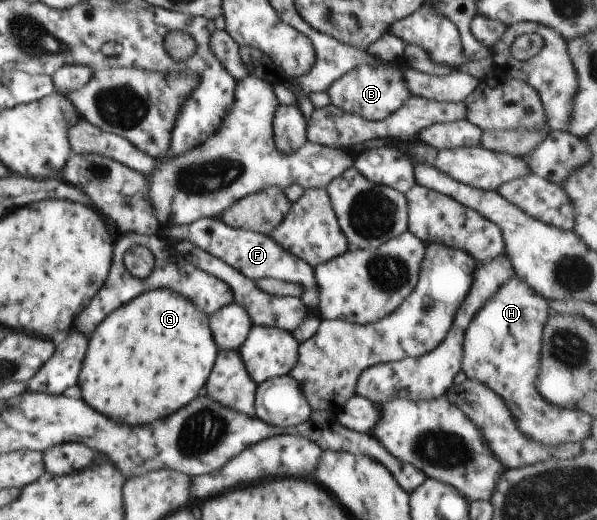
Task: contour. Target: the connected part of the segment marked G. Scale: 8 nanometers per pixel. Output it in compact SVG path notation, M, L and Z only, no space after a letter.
M156 289L124 304L96 328L77 384L96 412L130 426L150 424L203 392L219 351L207 314L172 289Z

